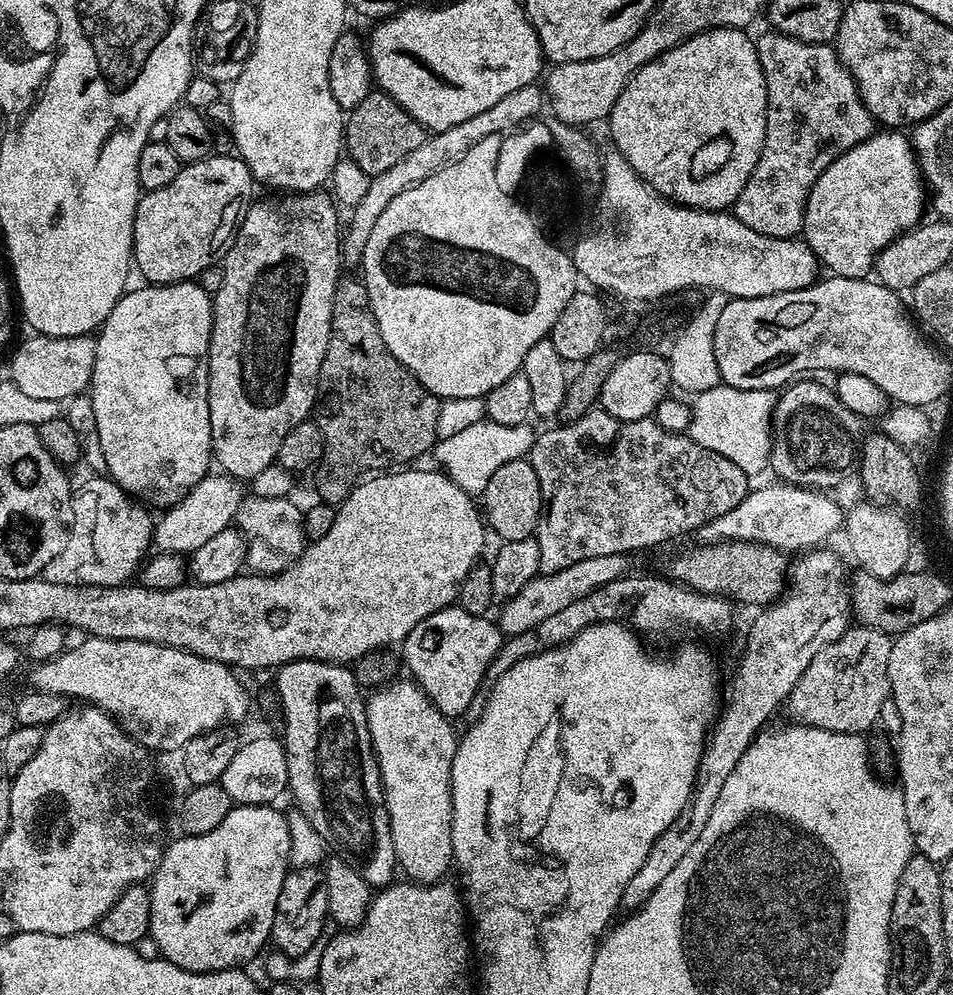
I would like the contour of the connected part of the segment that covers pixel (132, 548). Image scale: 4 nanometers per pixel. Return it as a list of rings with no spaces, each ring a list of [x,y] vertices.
[[[96,474],[91,478],[93,480],[86,481],[81,488],[79,485],[78,495],[74,500],[75,523],[84,524],[85,530],[88,531],[88,540],[92,543],[92,548],[84,548],[80,552],[81,572],[78,580],[81,584],[93,584],[103,588],[120,586],[129,583],[135,577],[132,576],[135,572],[137,575],[138,569],[153,547],[154,516],[151,516],[153,513],[143,503],[123,492],[107,475]]]

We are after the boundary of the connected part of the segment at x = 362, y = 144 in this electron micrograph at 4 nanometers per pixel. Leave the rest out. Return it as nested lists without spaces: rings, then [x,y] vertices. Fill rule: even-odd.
[[[373,90],[366,98],[362,98],[362,102],[358,102],[358,106],[354,106],[347,113],[344,121],[344,148],[347,155],[369,178],[382,174],[382,170],[390,170],[390,166],[402,162],[406,154],[411,154],[418,146],[422,146],[425,135],[426,130],[409,112],[402,110],[402,106],[394,102],[394,98],[379,90]]]

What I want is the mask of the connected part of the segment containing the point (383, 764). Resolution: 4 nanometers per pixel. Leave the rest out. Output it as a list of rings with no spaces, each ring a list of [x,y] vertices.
[[[397,678],[392,683],[384,685],[383,688],[375,689],[369,696],[372,697],[367,697],[366,700],[368,729],[370,730],[372,745],[376,751],[380,781],[384,787],[384,805],[386,806],[386,814],[390,818],[390,838],[394,838],[396,863],[399,871],[408,875],[405,877],[409,881],[418,884],[439,884],[447,877],[444,875],[447,874],[448,867],[451,869],[454,864],[452,858],[452,767],[454,766],[454,754],[458,743],[458,732],[452,729],[453,721],[449,717],[443,716],[438,710],[438,706],[434,706],[434,702],[430,702],[427,694],[411,679]]]

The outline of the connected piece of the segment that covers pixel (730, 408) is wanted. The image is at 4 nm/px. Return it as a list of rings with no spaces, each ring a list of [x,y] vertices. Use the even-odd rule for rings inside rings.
[[[721,382],[717,387],[697,393],[691,401],[691,424],[688,427],[687,435],[691,440],[702,446],[707,452],[722,455],[734,462],[743,473],[749,478],[756,478],[756,475],[767,471],[771,463],[772,453],[772,414],[776,408],[777,393],[773,389],[766,390],[740,390],[729,384]]]

